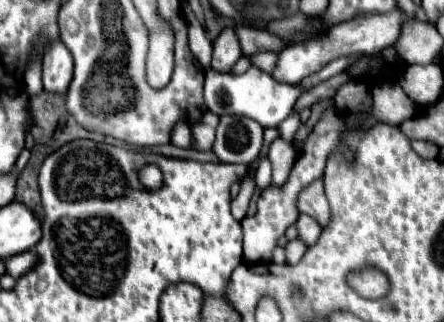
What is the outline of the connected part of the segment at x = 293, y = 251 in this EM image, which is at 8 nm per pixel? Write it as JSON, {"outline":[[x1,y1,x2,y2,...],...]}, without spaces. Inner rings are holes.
{"outline":[[297,237,297,239,289,241,289,245,285,247,285,251,287,251,287,263,297,263,297,261,301,261,301,257,305,255,307,243]]}

